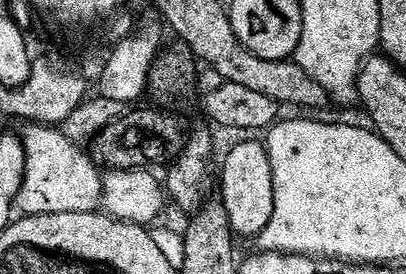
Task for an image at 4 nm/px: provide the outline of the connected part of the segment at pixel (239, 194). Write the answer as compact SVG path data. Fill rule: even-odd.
M242 141L230 149L222 165L222 193L220 199L228 211L230 227L239 238L257 238L268 227L274 210L274 184L272 163L265 144L258 141Z

